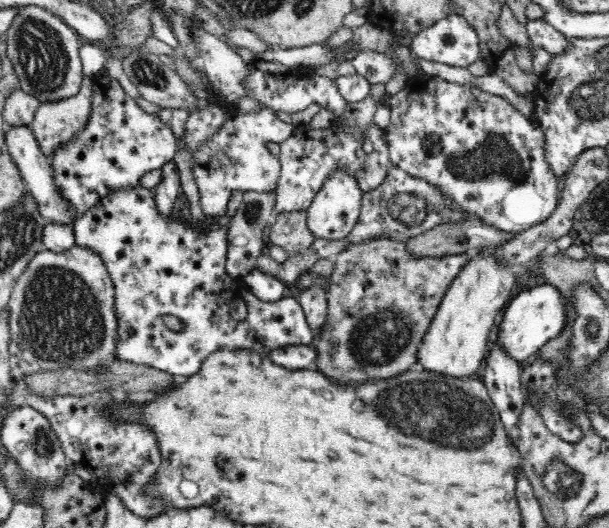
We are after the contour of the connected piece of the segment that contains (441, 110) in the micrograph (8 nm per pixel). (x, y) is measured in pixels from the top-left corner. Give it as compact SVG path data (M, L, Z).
M414 75L407 80L407 87L391 95L385 105L391 111L390 124L385 130L395 166L441 188L459 210L475 214L512 238L542 224L555 213L561 183L546 165L543 130L508 99L477 86Z

